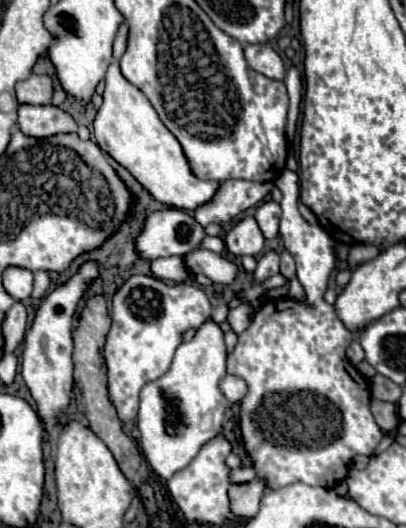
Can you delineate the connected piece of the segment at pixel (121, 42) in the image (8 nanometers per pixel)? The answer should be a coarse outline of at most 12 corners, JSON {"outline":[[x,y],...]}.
{"outline":[[127,25],[119,27],[113,43],[113,59],[121,59],[127,47]]}

